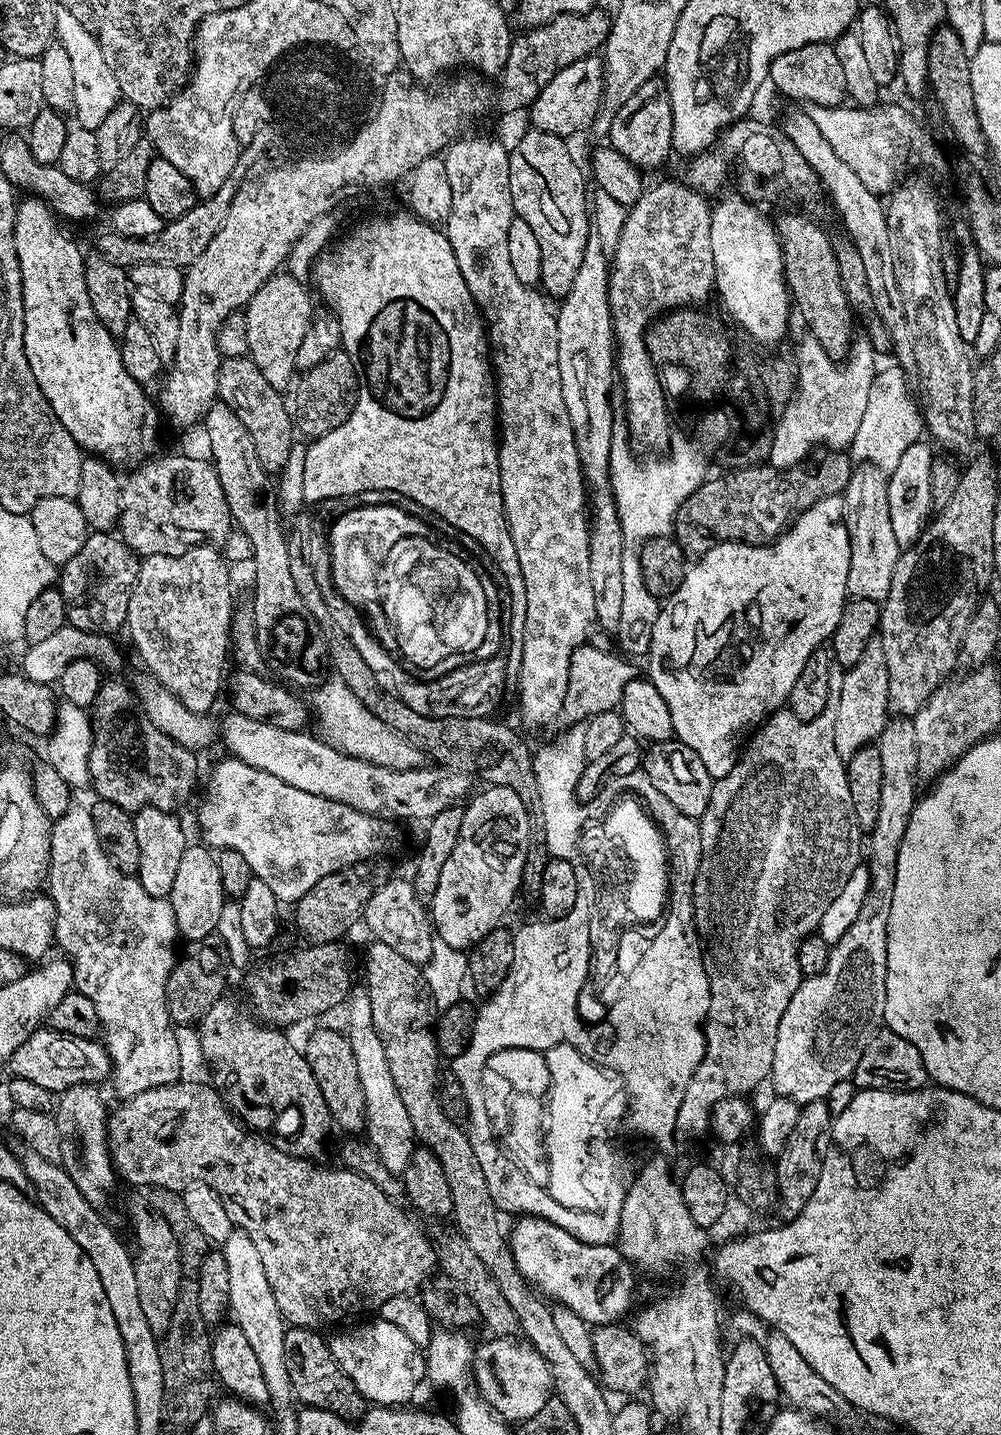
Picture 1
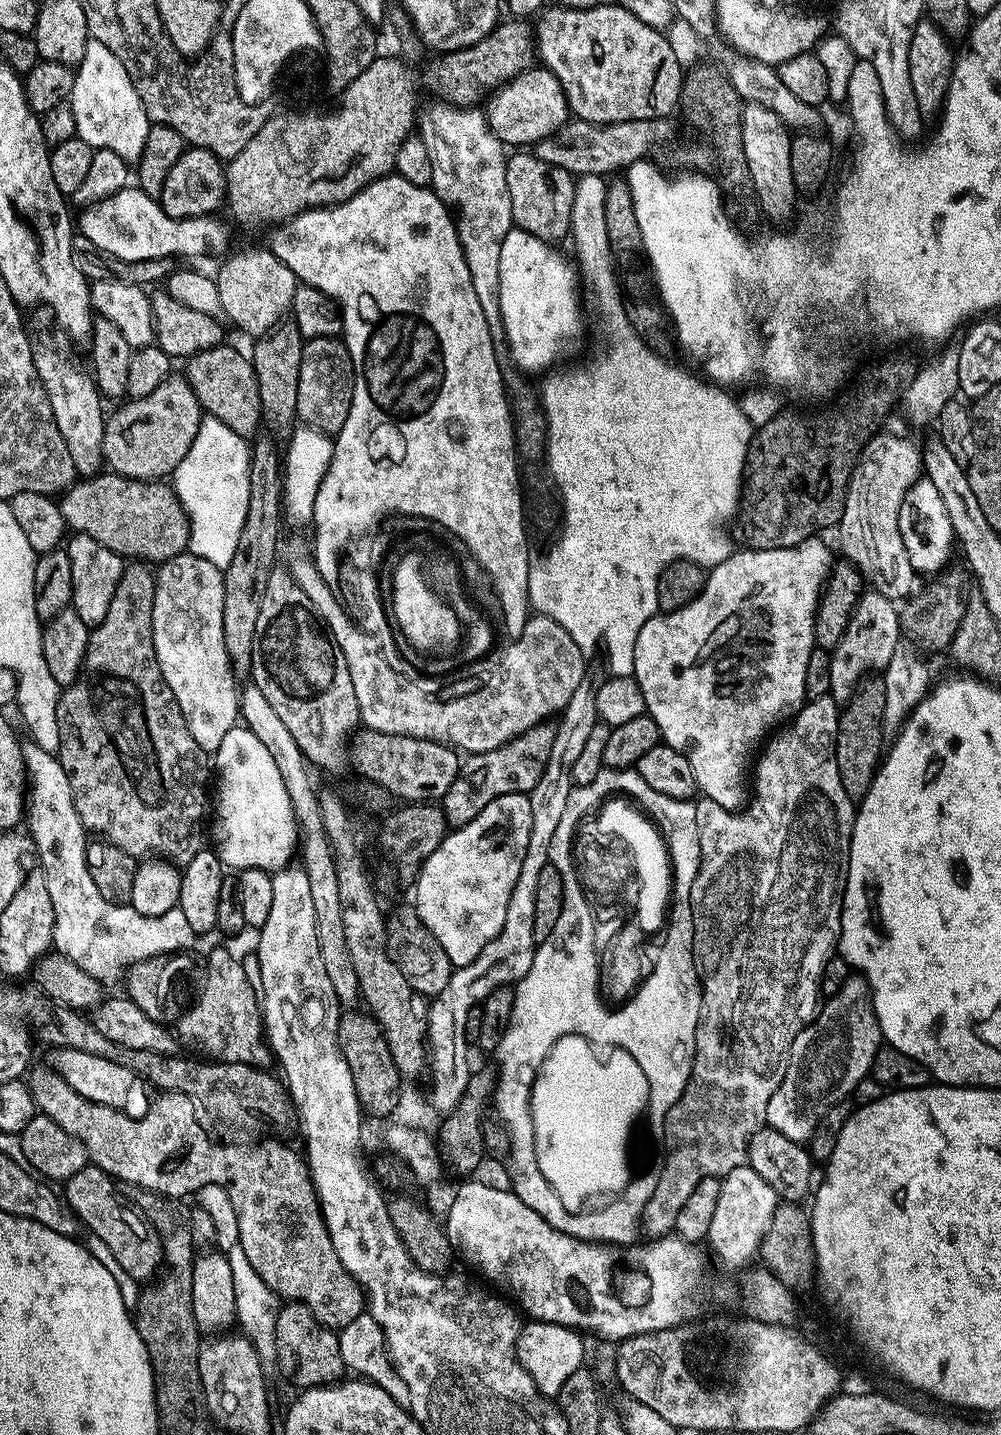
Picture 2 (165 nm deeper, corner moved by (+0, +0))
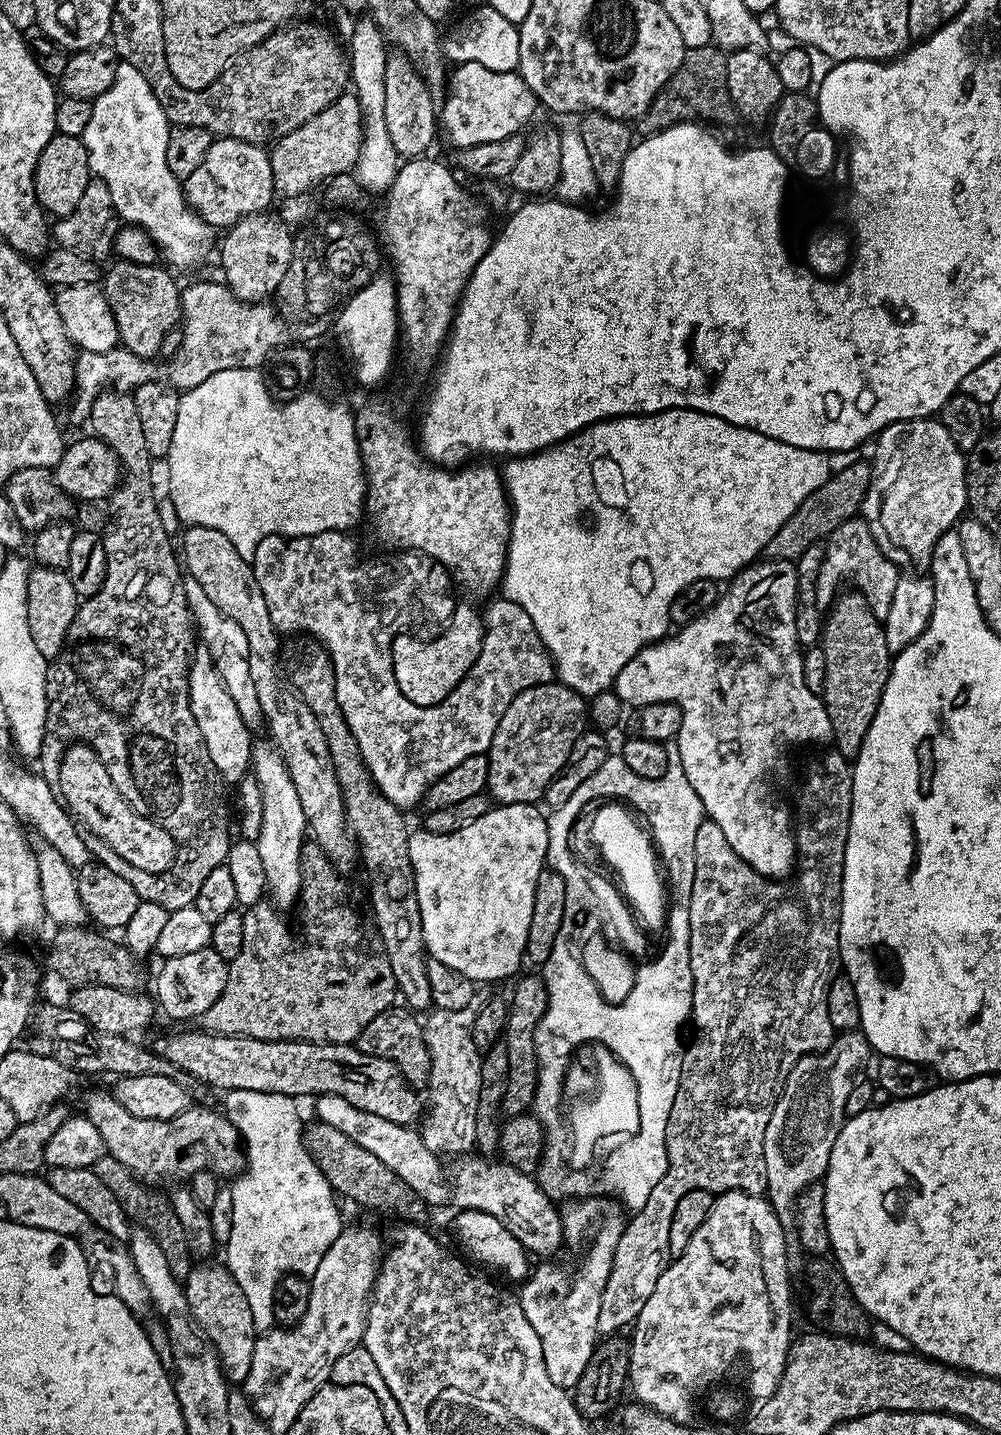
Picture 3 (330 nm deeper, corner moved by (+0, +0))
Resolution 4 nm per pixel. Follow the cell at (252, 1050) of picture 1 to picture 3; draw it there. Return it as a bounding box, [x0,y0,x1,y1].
[154,946,229,1020]

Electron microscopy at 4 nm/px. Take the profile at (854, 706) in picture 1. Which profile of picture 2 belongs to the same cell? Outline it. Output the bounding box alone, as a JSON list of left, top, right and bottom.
[829,590,902,706]

